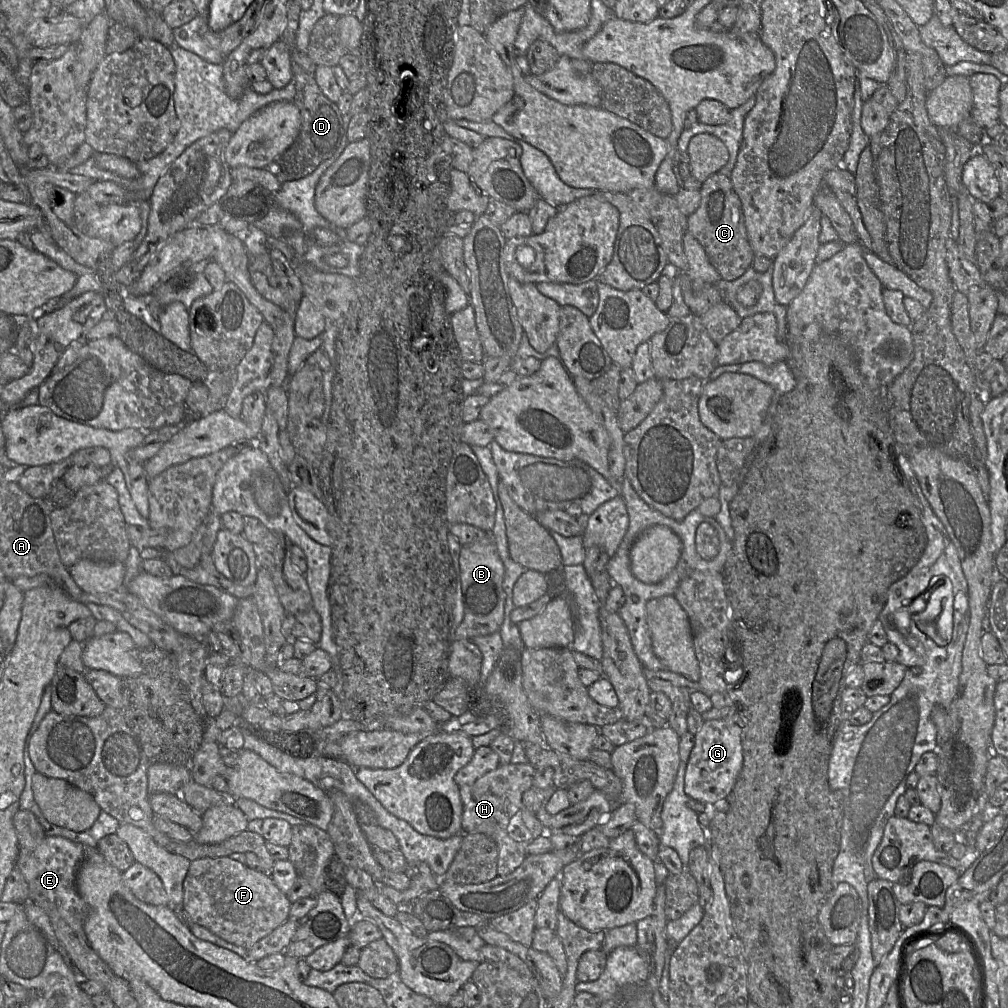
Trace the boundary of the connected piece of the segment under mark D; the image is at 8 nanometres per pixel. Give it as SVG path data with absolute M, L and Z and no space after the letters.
M296 60L292 62L292 69L296 85L294 103L301 114L300 132L292 145L266 167L281 183L299 180L314 172L323 161L334 155L343 135L343 115L337 103L324 95L314 74L304 70Z

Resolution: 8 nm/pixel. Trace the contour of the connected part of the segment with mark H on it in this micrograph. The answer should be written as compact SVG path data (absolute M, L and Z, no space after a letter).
M529 763L500 764L471 784L459 787L463 806L462 833L482 833L490 837L498 848L497 875L512 873L527 856L527 846L546 828L536 814L529 811L522 802L523 793L533 787L532 780L536 769Z

